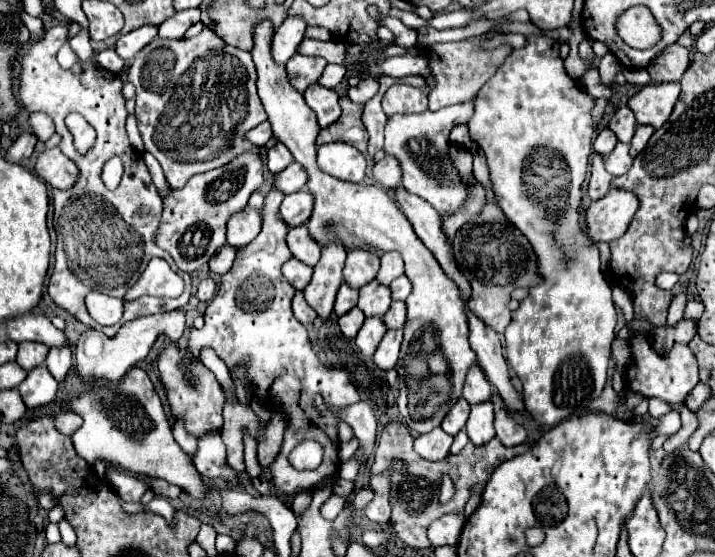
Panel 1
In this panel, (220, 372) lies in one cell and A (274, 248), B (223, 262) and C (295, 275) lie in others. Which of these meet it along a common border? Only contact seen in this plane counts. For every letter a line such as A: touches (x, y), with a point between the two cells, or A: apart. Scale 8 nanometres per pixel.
A: touches (216, 354)
B: apart
C: apart

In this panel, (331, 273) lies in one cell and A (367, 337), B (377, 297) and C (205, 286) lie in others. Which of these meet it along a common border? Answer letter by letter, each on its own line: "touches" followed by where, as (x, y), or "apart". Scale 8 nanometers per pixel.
A: apart
B: apart
C: apart

